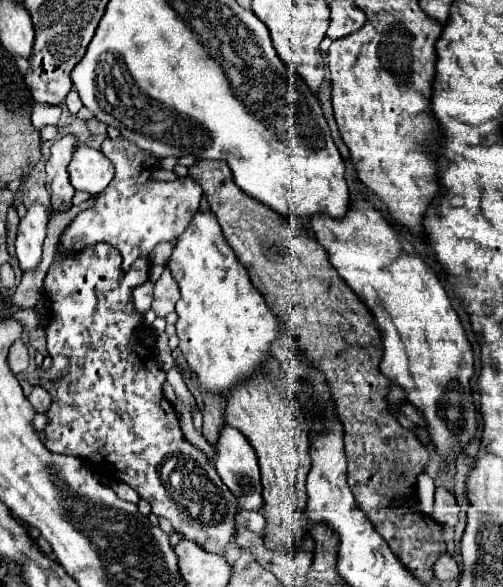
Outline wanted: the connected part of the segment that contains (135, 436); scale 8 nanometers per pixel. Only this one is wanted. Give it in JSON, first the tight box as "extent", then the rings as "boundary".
{"extent":[30,242,236,555],"boundary":[[[104,242],[96,244],[93,250],[54,255],[54,261],[44,277],[44,297],[50,301],[52,311],[52,319],[46,325],[52,367],[36,369],[36,373],[30,375],[30,385],[44,387],[52,397],[52,405],[46,411],[48,423],[44,427],[44,445],[52,453],[100,461],[116,481],[128,483],[136,489],[136,493],[152,505],[154,515],[170,519],[174,531],[190,541],[196,541],[210,553],[224,555],[236,527],[236,497],[222,483],[214,465],[182,435],[178,413],[162,393],[166,375],[158,367],[154,353],[150,353],[150,345],[142,343],[142,331],[148,333],[148,329],[144,329],[144,315],[134,309],[132,289],[148,281],[150,261],[146,257],[136,259],[130,267],[130,275],[142,275],[142,279],[132,279],[120,269],[120,251]]]}

